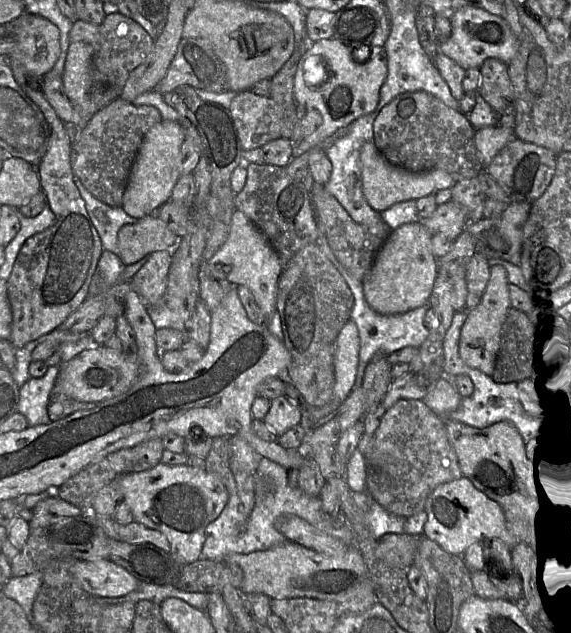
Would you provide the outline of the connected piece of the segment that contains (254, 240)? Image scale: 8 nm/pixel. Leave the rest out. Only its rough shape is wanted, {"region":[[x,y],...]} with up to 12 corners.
{"region":[[234,210],[208,275],[247,286],[267,326],[283,264],[262,232]]}

